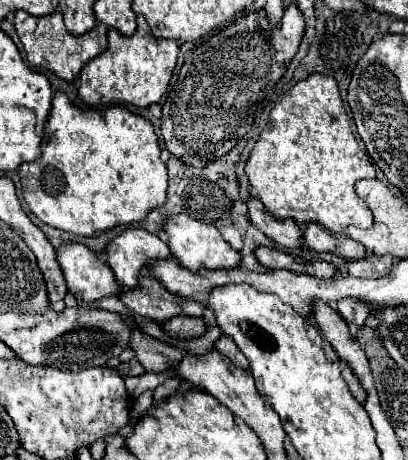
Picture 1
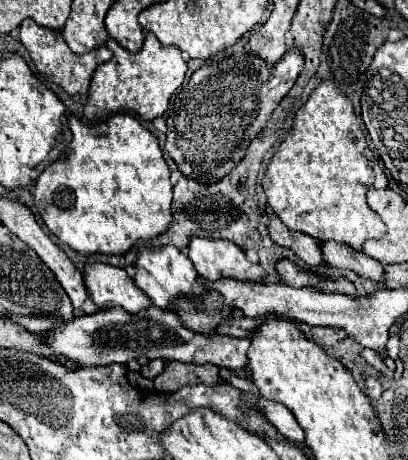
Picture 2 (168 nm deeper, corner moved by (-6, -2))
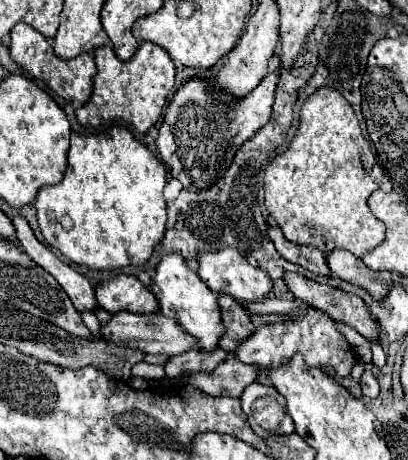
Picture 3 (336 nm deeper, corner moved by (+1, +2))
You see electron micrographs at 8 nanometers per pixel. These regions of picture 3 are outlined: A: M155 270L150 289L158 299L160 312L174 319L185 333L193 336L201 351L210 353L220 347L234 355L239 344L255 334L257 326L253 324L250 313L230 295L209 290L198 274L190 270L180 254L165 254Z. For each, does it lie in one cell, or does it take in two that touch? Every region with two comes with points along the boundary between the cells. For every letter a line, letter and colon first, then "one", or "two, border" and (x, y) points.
A: two, border (217, 293), (217, 304), (224, 327), (223, 335), (218, 340), (219, 346)

